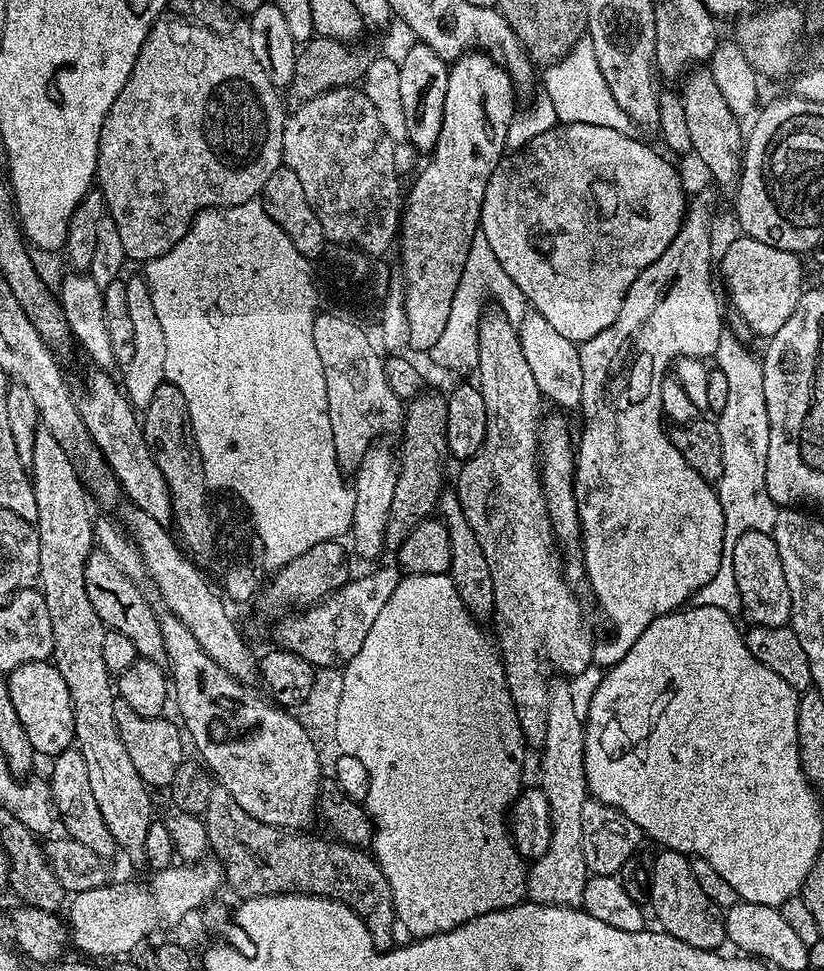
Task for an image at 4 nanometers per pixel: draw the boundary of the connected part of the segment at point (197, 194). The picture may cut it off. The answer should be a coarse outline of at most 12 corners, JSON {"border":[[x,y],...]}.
{"border":[[152,23],[95,183],[129,261],[284,164],[249,45]]}

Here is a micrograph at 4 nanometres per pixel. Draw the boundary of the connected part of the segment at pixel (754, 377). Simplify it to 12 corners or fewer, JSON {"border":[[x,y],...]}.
{"border":[[732,334],[715,367],[724,539],[771,533],[764,365]]}

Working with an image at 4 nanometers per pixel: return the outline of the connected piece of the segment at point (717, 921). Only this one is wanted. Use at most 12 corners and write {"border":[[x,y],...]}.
{"border":[[660,850],[648,886],[659,927],[720,950],[724,912],[706,898],[692,861]]}

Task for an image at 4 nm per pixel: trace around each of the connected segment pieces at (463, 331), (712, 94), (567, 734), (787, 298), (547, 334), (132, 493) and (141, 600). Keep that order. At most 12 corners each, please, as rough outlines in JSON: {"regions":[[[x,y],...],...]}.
{"regions":[[[477,231],[442,338],[444,368],[475,369],[488,292],[512,321],[524,293]],[[711,71],[682,88],[692,152],[714,179],[742,170],[745,129]],[[563,679],[543,707],[538,786],[550,802],[550,850],[531,861],[534,904],[579,909],[584,720]],[[754,238],[719,257],[728,296],[771,338],[806,291],[801,257]],[[535,310],[519,321],[541,397],[582,402],[577,341]],[[104,370],[75,393],[127,503],[173,523],[141,417]],[[110,554],[88,555],[84,581],[105,629],[137,657],[165,659],[158,612]]]}

